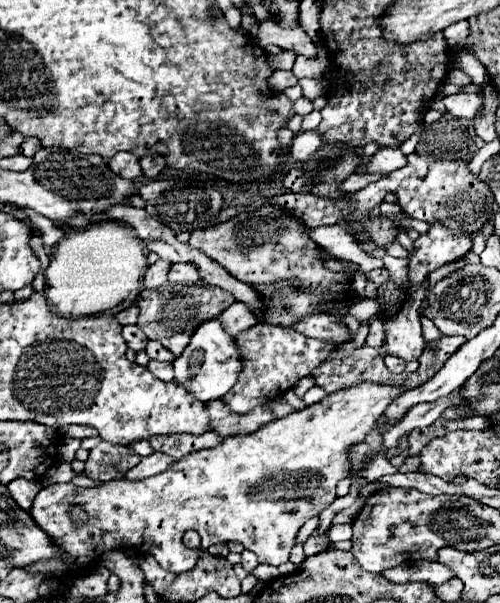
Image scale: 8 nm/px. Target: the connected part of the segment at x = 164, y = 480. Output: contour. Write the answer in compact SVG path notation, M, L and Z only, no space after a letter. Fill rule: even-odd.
M358 384L346 390L326 394L320 402L292 412L284 418L272 420L260 426L256 434L234 434L226 436L214 448L196 450L182 460L176 460L170 470L150 476L138 482L114 480L104 482L96 488L78 488L72 482L50 484L42 488L32 504L32 518L44 532L50 534L54 544L68 552L70 558L50 558L28 566L30 572L52 572L52 574L78 574L80 568L88 568L104 550L122 548L134 550L136 554L150 552L164 570L186 572L190 570L208 546L218 542L240 542L246 550L258 556L260 564L280 566L288 562L288 554L296 544L296 536L306 520L320 516L326 506L336 498L336 484L350 474L350 460L346 450L358 442L364 442L366 434L380 426L380 420L390 406L402 394L402 386L382 386L382 384ZM80 504L88 512L88 524L72 524L68 518L68 506ZM186 530L196 530L202 538L198 550L182 544Z

